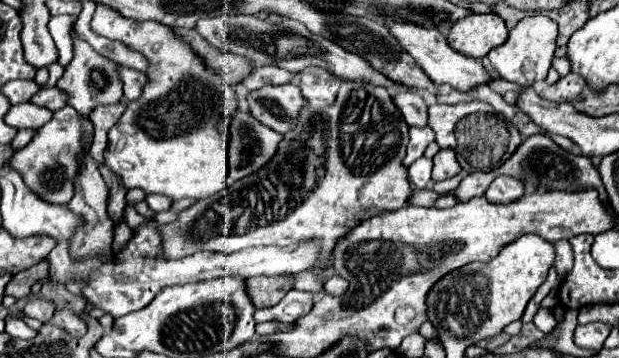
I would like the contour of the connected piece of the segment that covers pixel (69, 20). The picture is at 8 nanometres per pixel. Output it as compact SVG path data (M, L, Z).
M51 16L49 20L49 32L57 44L57 50L59 50L59 62L63 66L69 64L69 60L73 58L73 42L71 42L71 26L73 26L75 18L73 16Z

